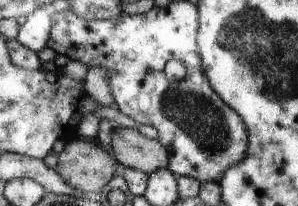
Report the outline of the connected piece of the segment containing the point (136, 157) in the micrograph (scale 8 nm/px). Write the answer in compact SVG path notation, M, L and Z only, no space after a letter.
M120 127L111 129L112 155L125 168L150 175L160 169L169 169L168 151L158 140L150 139L137 129Z

